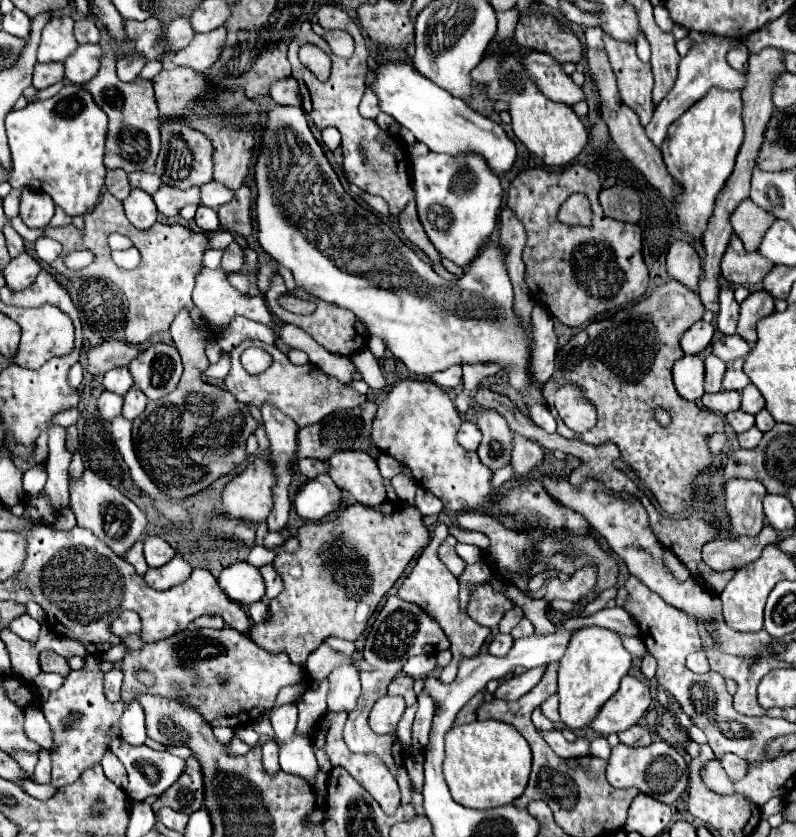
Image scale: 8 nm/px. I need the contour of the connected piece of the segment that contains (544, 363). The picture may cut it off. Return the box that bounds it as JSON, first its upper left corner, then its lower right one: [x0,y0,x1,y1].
[532,304,558,382]

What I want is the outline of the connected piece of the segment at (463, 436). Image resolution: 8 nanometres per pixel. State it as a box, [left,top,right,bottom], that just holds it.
[456,422,482,450]

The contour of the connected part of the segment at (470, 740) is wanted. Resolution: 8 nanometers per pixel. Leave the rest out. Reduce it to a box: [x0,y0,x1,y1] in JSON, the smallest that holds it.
[444,720,532,810]

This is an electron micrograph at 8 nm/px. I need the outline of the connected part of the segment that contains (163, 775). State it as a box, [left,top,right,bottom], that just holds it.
[110,734,186,802]

